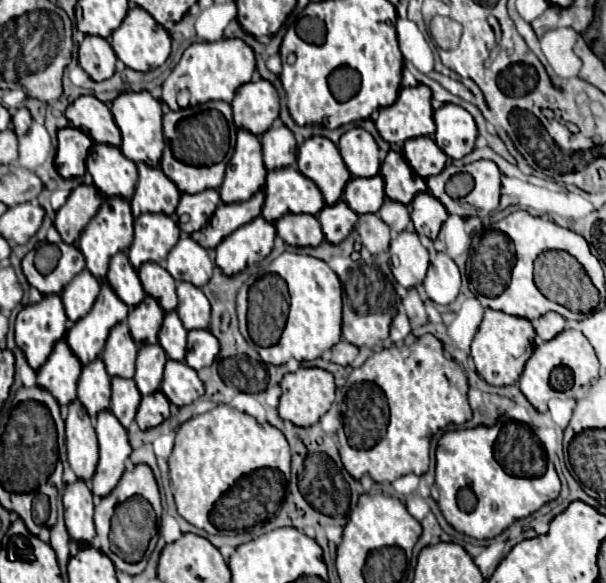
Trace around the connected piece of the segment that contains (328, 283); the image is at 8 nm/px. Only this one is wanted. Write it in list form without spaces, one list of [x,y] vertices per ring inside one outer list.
[[[281,253],[267,269],[269,273],[277,273],[285,279],[289,287],[289,317],[285,331],[277,345],[273,347],[257,347],[257,353],[265,364],[283,365],[295,357],[299,363],[317,359],[323,351],[329,351],[333,345],[341,341],[342,334],[342,299],[339,277],[331,271],[331,267],[315,257],[297,255],[297,253]]]

